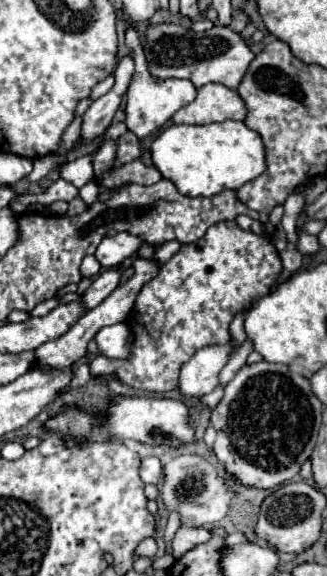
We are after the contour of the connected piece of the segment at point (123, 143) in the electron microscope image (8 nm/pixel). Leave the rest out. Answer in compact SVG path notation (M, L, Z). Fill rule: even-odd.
M125 133L117 139L119 149L117 149L117 159L115 159L115 167L121 167L133 159L139 159L141 147L139 147L139 139L131 133Z

